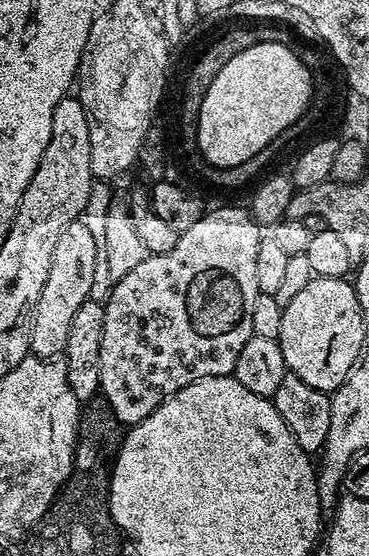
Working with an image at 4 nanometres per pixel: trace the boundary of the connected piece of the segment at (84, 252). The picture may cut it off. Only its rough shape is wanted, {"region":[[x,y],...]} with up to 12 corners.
{"region":[[82,219],[53,246],[30,313],[30,355],[66,353],[91,299],[97,250]]}

